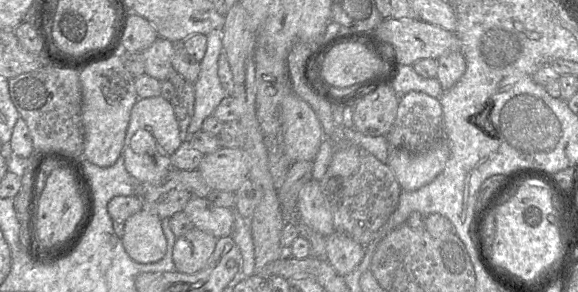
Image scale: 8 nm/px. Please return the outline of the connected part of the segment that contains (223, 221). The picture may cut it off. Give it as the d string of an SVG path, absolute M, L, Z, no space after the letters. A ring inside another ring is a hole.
M192 196L183 212L195 228L206 231L216 238L231 236L234 226L232 208L217 206L208 198Z

